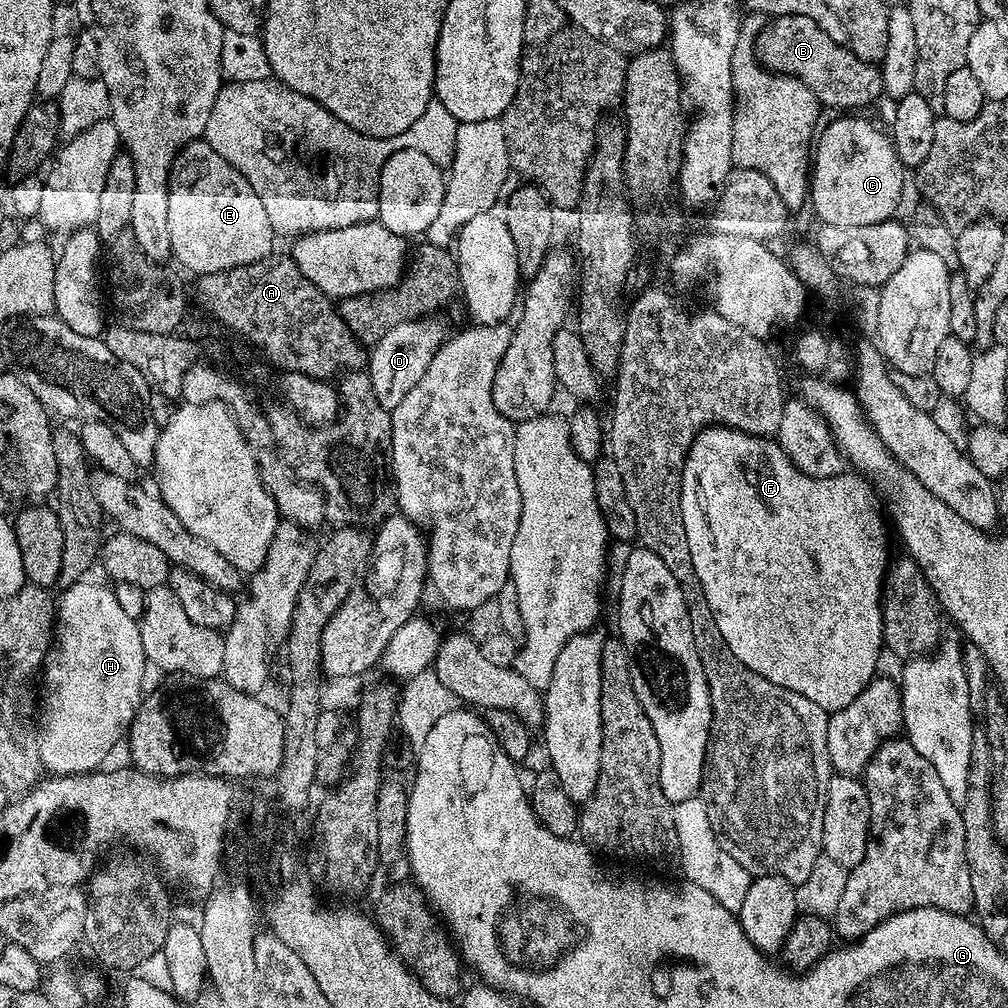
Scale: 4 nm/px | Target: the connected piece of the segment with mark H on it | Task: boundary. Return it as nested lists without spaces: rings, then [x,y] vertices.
[[[88,583],[63,589],[61,596],[64,597],[59,597],[55,619],[58,642],[47,649],[46,667],[42,672],[42,732],[46,738],[40,742],[40,763],[49,773],[58,776],[99,769],[112,747],[119,740],[121,743],[142,699],[145,655],[138,620],[122,610],[118,598],[110,594],[108,588]]]

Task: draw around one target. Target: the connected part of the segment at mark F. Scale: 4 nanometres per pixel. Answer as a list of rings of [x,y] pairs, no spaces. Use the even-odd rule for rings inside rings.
[[[709,426],[696,435],[688,451],[680,501],[682,526],[686,526],[686,542],[694,562],[694,574],[698,574],[698,582],[702,582],[702,594],[706,594],[710,614],[714,614],[714,622],[718,622],[718,630],[722,638],[726,638],[726,646],[734,650],[734,658],[738,658],[742,666],[754,670],[754,674],[762,674],[762,678],[774,682],[774,686],[794,690],[794,694],[810,698],[810,702],[822,706],[830,714],[850,706],[850,702],[854,702],[854,698],[858,698],[858,694],[862,694],[862,690],[866,690],[868,683],[877,675],[876,667],[880,664],[880,652],[884,648],[880,606],[890,555],[888,528],[880,517],[881,505],[873,485],[863,475],[852,470],[841,471],[839,476],[807,476],[792,465],[792,460],[775,439],[751,436],[736,428]]]

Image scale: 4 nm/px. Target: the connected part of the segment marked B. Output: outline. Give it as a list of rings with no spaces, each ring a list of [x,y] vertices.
[[[802,14],[771,17],[756,36],[756,57],[760,59],[760,65],[769,72],[779,72],[781,76],[793,76],[795,80],[805,84],[814,94],[816,103],[825,109],[860,110],[856,108],[864,108],[871,100],[881,99],[884,90],[877,65],[868,64],[862,58],[858,58],[848,49],[847,44],[834,42],[834,38],[830,38],[830,34],[826,34],[826,30],[822,30],[822,26],[814,22],[814,18],[806,18]]]

